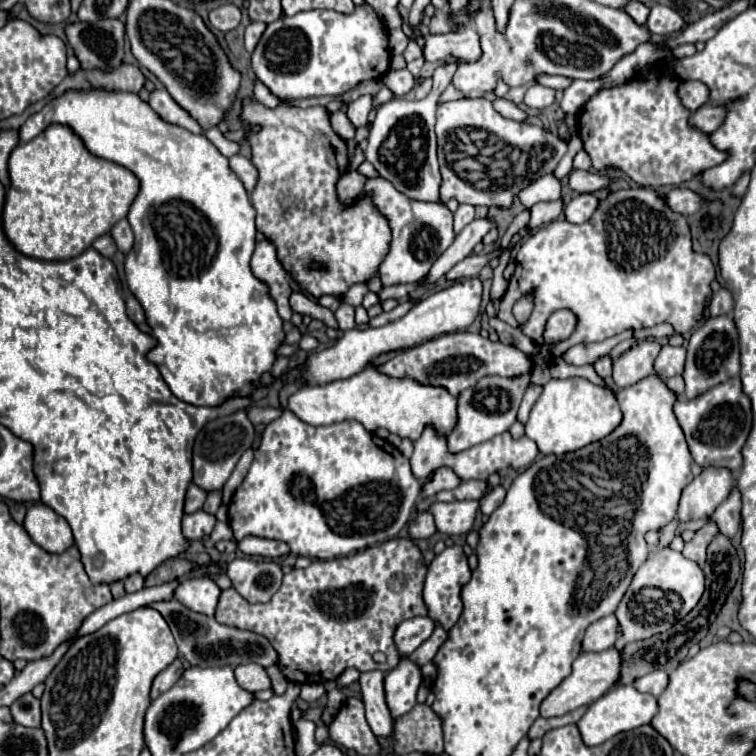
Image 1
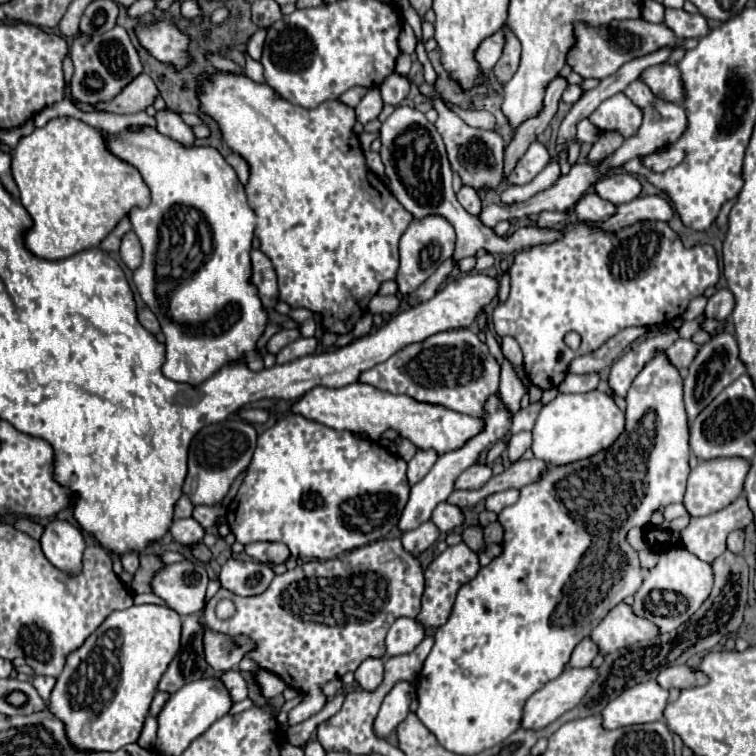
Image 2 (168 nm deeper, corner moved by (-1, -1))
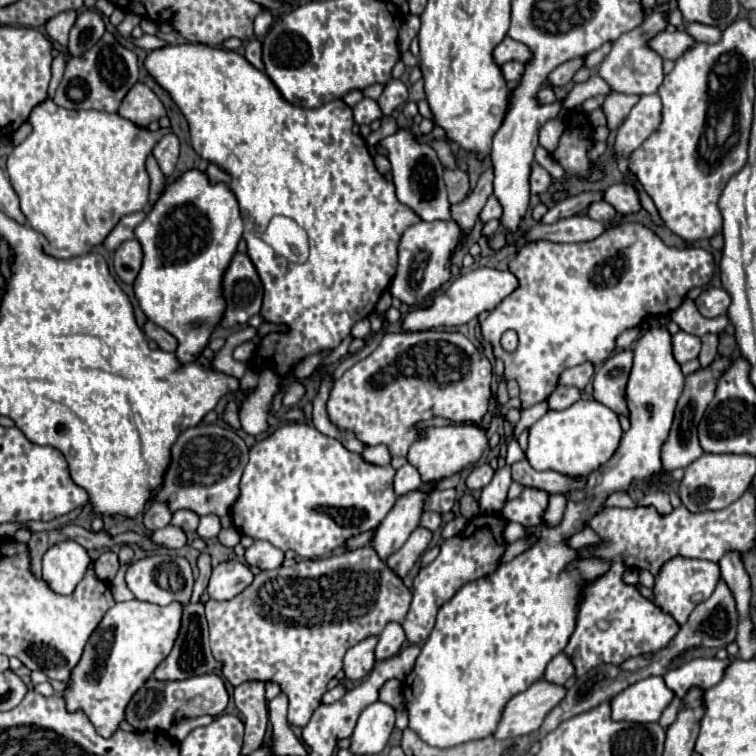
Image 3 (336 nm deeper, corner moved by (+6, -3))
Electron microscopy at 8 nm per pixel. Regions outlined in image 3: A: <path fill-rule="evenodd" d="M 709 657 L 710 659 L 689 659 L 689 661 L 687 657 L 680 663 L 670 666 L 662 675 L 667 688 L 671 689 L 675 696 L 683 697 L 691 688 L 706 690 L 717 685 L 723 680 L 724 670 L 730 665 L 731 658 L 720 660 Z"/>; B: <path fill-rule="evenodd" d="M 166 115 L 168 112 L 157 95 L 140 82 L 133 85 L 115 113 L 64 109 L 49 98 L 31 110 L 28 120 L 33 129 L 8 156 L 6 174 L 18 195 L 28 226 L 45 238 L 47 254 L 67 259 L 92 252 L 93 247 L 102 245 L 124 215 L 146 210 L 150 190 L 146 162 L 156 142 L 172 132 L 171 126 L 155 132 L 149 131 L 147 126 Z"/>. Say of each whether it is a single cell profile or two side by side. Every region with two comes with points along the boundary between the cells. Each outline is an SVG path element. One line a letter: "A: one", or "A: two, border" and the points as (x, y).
A: one
B: two, border (117, 112), (132, 120), (146, 128)

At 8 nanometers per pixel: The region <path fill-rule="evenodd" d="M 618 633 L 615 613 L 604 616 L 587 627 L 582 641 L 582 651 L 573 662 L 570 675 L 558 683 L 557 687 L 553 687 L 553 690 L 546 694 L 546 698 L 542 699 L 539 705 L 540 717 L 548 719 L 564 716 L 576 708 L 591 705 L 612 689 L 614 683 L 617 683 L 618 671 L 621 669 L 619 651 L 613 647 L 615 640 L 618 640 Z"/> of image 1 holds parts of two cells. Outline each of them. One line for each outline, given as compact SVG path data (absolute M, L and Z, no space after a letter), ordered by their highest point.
M615 613L600 618L587 627L582 641L582 652L604 652L618 640L618 620Z
M612 647L604 652L580 652L572 664L570 675L567 676L557 687L546 694L539 705L540 717L554 718L564 716L568 712L576 710L581 706L591 705L601 696L612 689L614 683L617 683L618 671L621 669L621 658L619 651Z

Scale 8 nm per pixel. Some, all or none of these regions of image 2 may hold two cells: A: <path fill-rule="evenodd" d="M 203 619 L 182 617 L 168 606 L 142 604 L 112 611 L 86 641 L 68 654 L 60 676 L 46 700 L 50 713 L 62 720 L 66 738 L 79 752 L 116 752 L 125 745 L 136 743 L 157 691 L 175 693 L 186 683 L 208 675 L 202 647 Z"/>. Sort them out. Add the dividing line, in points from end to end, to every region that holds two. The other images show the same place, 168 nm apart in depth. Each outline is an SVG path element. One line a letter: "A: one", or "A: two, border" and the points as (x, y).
A: two, border (182, 619), (178, 650), (161, 675), (157, 683), (157, 690)

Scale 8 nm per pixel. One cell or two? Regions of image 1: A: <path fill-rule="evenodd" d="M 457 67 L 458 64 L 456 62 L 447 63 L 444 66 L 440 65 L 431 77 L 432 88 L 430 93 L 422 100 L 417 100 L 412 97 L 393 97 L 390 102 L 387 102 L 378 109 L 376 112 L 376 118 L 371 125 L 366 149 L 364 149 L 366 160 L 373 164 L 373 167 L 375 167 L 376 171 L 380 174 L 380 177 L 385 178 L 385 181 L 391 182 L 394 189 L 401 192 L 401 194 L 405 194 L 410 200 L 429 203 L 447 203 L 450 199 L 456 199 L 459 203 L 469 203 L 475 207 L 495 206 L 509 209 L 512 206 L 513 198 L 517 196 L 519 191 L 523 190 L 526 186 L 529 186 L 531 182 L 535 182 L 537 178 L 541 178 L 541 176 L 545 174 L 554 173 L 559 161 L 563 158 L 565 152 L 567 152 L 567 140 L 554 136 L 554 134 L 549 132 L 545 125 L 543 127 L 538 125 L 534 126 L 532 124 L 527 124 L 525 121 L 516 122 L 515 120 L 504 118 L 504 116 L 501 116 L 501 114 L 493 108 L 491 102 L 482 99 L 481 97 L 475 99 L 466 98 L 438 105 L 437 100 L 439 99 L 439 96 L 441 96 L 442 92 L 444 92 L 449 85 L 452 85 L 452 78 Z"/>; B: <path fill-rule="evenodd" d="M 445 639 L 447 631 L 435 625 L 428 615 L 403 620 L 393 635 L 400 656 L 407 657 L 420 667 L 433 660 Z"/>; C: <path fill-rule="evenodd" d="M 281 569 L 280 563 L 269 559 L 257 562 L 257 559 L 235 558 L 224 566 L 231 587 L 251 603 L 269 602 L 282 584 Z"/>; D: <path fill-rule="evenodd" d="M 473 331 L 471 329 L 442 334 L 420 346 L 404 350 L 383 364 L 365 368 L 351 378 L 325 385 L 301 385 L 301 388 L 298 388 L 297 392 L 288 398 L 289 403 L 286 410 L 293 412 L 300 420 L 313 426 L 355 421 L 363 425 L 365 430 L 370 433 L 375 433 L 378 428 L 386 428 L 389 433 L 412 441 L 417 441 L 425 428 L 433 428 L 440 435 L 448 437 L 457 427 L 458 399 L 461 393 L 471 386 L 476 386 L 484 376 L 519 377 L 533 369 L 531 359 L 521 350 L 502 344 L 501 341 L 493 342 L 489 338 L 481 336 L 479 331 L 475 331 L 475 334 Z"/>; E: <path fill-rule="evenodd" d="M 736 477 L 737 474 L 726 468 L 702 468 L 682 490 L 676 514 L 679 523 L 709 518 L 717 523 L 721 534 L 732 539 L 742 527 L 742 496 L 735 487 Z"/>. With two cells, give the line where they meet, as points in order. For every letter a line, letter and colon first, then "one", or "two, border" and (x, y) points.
A: two, border (438, 105), (433, 129), (441, 177), (439, 199), (442, 202)
B: two, border (436, 625), (430, 635), (406, 656)
C: one
D: two, border (375, 368), (390, 377), (408, 377), (422, 385), (444, 388), (457, 399)
E: two, border (734, 486), (721, 502), (708, 517)

